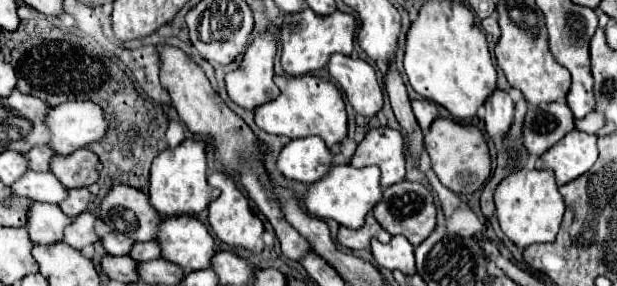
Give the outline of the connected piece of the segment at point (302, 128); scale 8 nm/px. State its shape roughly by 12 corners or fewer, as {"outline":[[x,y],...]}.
{"outline":[[275,76],[281,94],[255,110],[277,136],[347,138],[335,84],[317,76]]}

